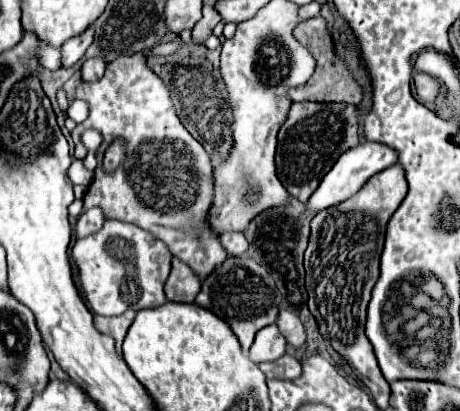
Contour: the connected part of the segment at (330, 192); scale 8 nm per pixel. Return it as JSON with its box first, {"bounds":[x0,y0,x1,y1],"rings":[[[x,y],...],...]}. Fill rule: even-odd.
{"bounds":[307,141,397,213],"rings":[[[365,141],[365,143],[359,143],[357,147],[345,151],[343,155],[339,155],[339,159],[335,161],[333,169],[323,177],[321,185],[317,187],[317,191],[309,197],[307,201],[307,211],[309,213],[319,213],[323,209],[329,209],[329,207],[335,207],[343,201],[347,201],[349,197],[353,197],[375,173],[391,167],[397,163],[397,155],[393,149],[387,149],[385,145],[379,145],[379,143],[371,143],[371,141]]]}

